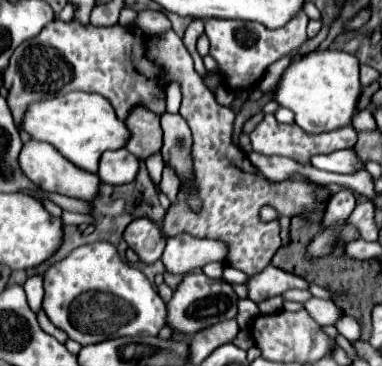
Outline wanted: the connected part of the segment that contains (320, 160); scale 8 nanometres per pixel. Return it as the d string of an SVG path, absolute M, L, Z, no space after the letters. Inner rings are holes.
M344 149L344 151L334 151L328 155L314 155L310 157L312 167L322 169L322 171L334 171L334 173L356 173L356 165L360 165L358 155L354 149Z

